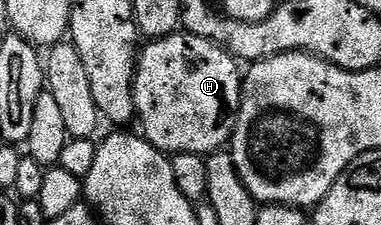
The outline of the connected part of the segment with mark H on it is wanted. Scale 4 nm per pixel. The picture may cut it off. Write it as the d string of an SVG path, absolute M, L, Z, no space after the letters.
M177 31L160 40L149 40L141 48L136 62L136 81L133 83L136 100L136 117L155 149L165 155L177 153L198 153L211 155L221 152L231 142L236 129L236 112L240 109L242 69L227 49L195 37L192 33Z

